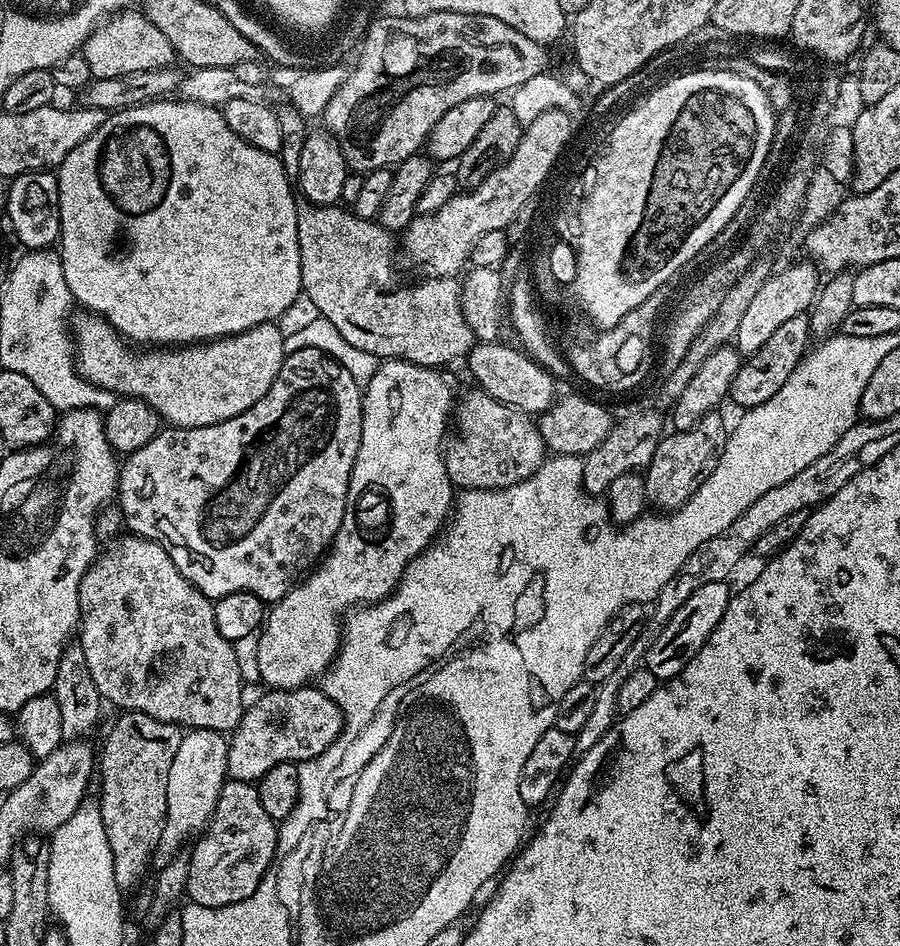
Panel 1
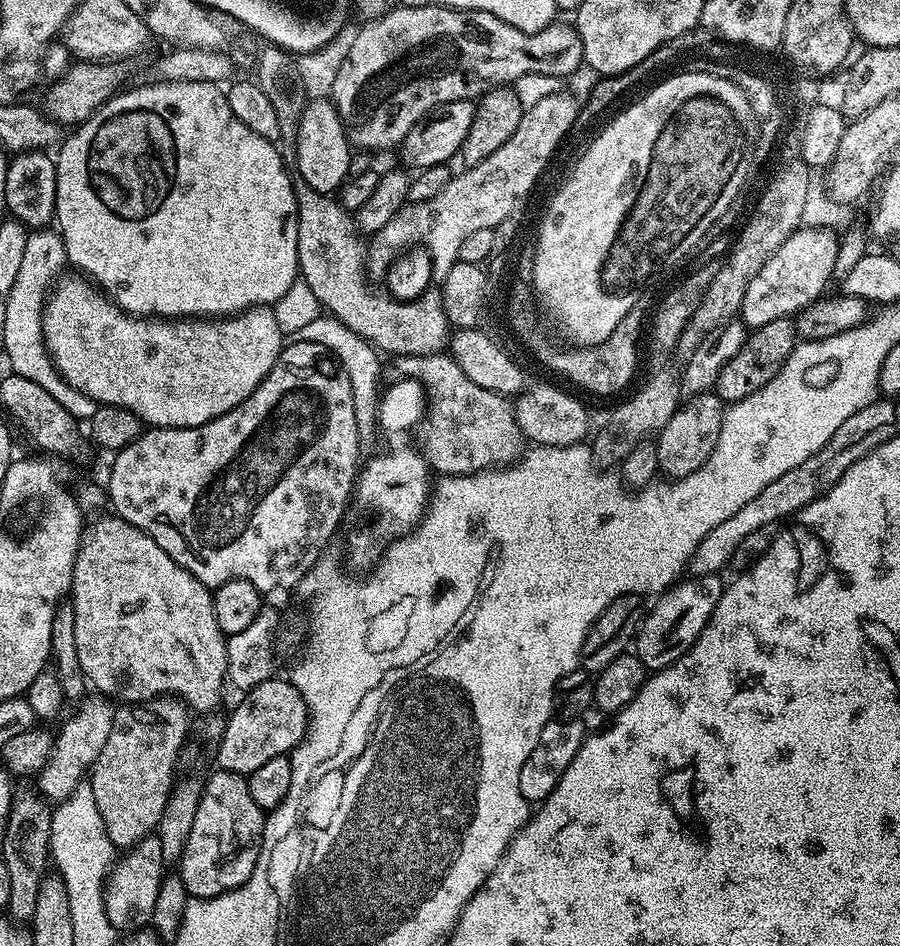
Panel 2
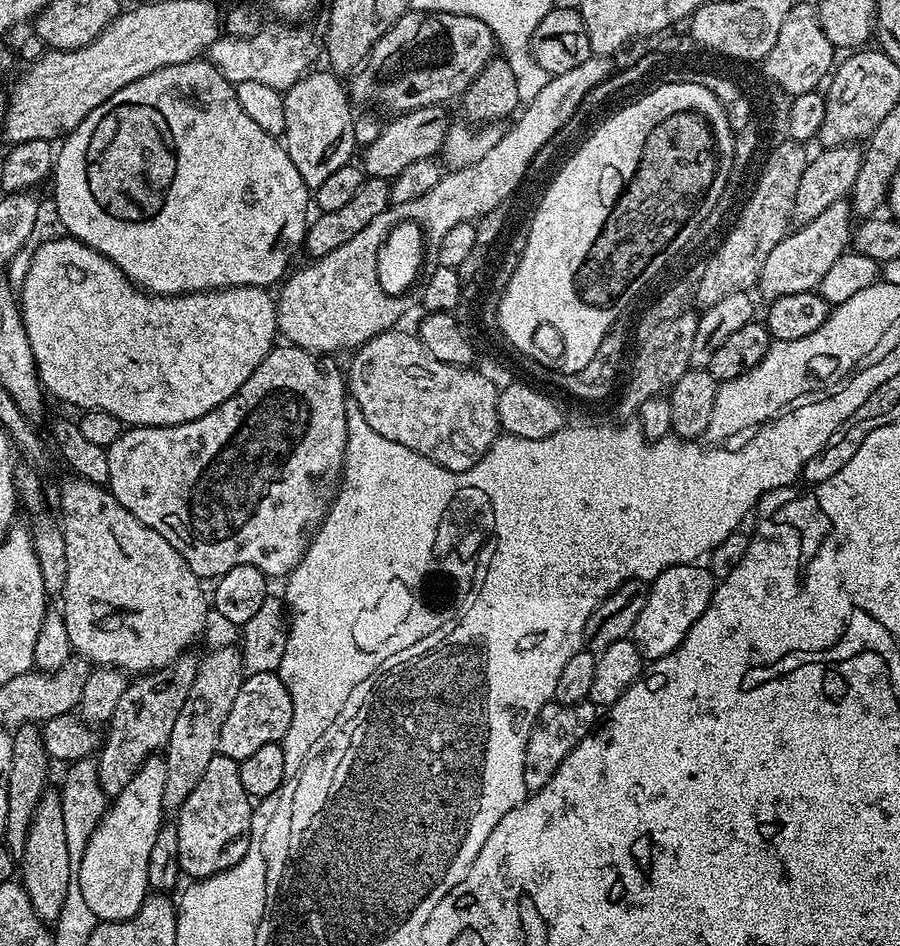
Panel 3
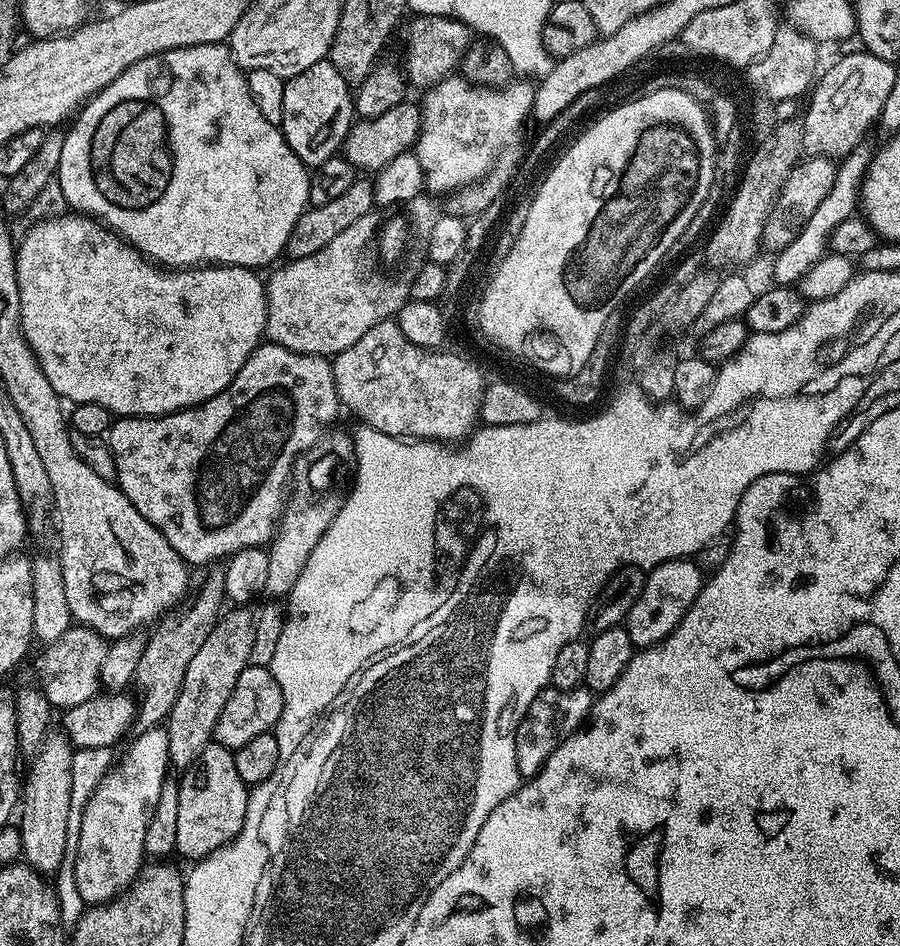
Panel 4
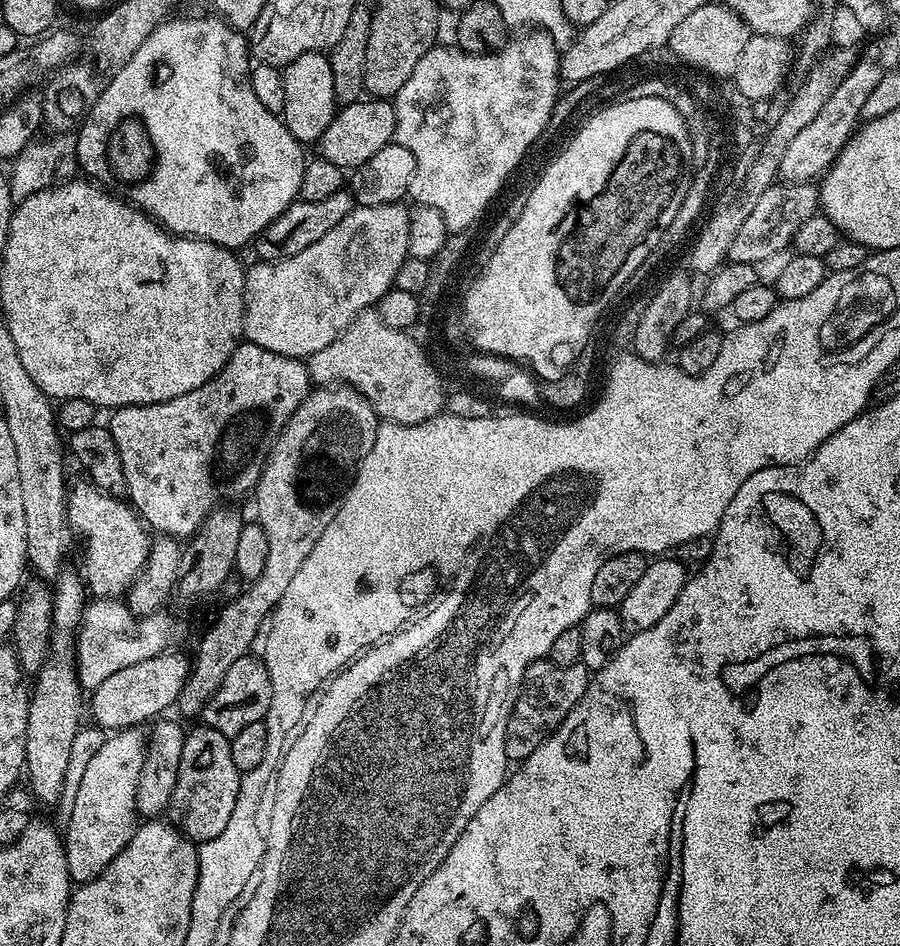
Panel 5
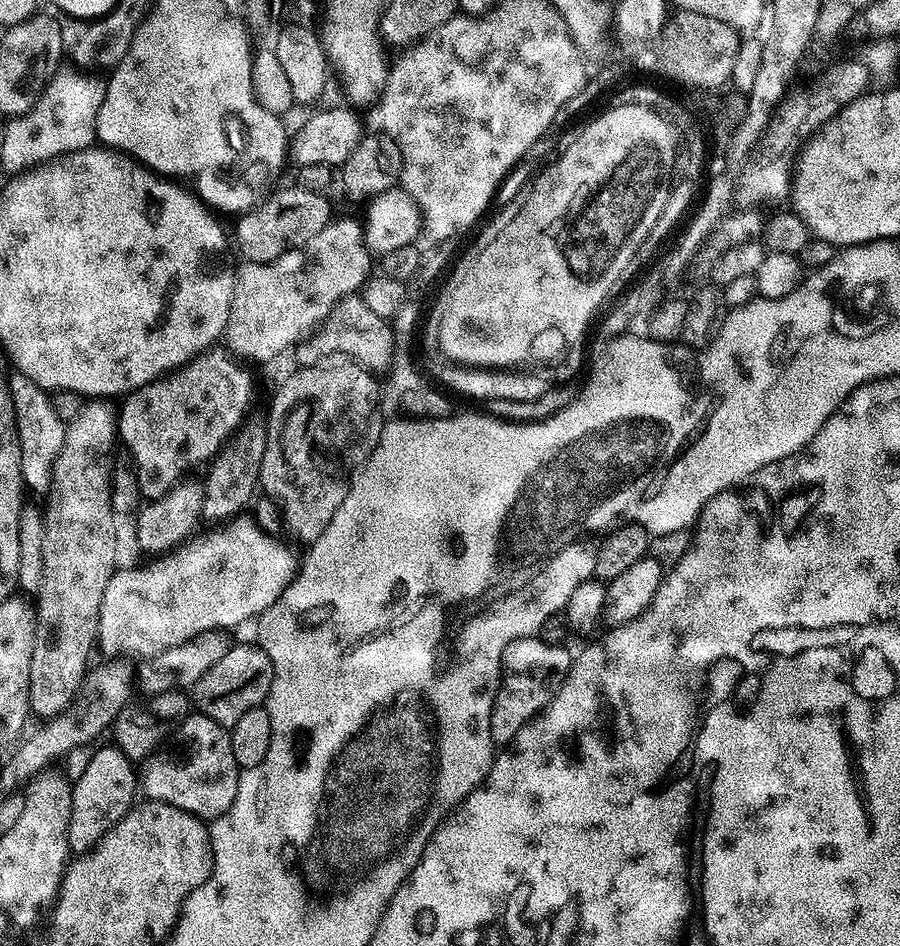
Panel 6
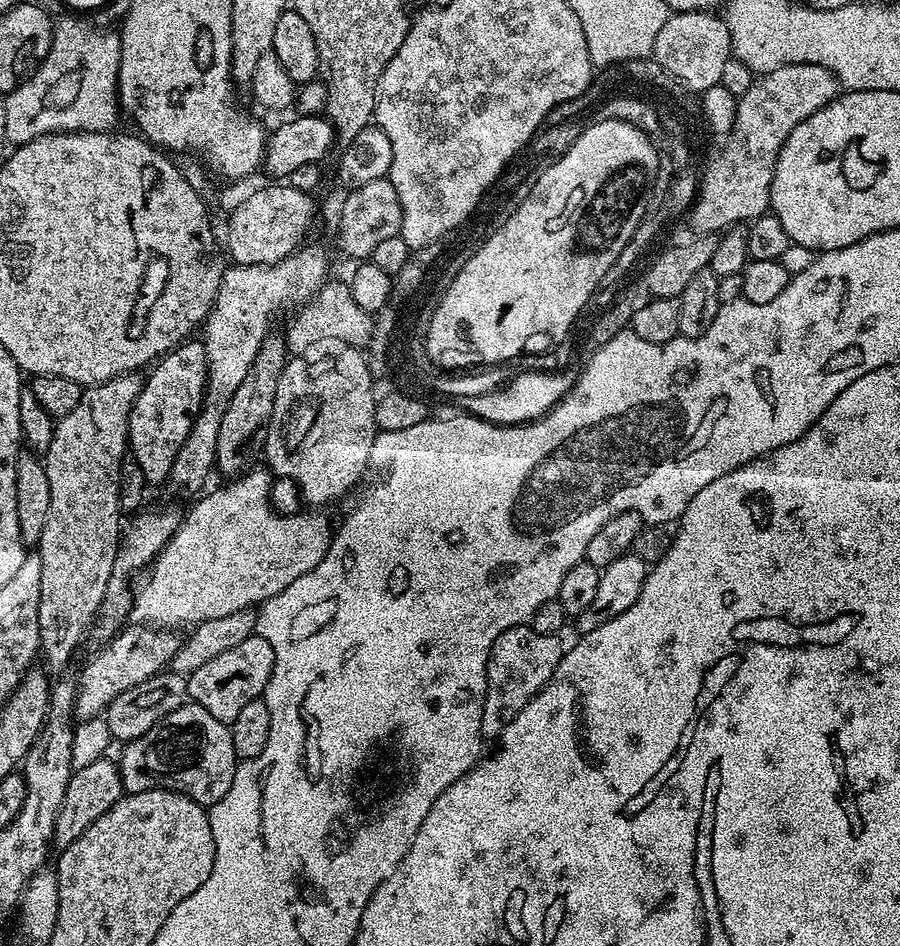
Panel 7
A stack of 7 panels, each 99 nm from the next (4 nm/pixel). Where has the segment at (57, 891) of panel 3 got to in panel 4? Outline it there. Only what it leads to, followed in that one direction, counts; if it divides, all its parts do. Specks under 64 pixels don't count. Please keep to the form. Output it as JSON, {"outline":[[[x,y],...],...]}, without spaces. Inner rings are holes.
{"outline":[[[53,731],[45,736],[39,752],[31,757],[28,777],[22,780],[22,811],[18,827],[22,834],[23,859],[41,874],[55,874],[62,866],[62,854],[66,854],[66,826],[70,826],[70,770],[72,769],[72,741],[63,731]]]}

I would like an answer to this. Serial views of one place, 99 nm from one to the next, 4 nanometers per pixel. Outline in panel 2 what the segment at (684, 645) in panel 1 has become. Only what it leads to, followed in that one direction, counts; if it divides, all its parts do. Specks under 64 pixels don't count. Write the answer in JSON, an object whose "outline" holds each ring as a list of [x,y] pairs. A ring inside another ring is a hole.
{"outline":[[[719,575],[692,576],[681,579],[659,597],[656,605],[647,609],[644,623],[634,641],[634,654],[649,670],[659,670],[670,666],[682,654],[694,646],[702,630],[710,622],[718,602],[722,598],[726,584]]]}

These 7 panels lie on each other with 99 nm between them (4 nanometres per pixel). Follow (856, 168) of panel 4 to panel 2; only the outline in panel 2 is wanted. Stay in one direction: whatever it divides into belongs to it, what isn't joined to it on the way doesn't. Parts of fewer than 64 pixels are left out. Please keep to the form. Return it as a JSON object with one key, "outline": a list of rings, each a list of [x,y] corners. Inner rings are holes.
{"outline":[[[801,227],[797,229],[751,279],[745,298],[742,299],[738,313],[739,319],[743,320],[749,329],[761,328],[762,325],[776,321],[778,318],[791,317],[821,298],[825,293],[824,288],[834,276],[839,239],[839,233],[833,228]]]}

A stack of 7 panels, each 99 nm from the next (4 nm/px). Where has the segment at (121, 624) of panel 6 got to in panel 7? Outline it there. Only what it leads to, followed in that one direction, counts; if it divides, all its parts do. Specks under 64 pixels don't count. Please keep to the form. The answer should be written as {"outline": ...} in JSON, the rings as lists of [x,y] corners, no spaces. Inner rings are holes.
{"outline":[[[249,467],[247,472],[229,479],[225,488],[201,495],[197,499],[201,500],[183,513],[178,530],[147,569],[144,585],[137,592],[135,589],[130,613],[135,623],[180,630],[183,624],[195,626],[210,618],[226,618],[226,614],[238,610],[255,609],[274,594],[286,590],[294,578],[302,578],[302,574],[322,562],[332,544],[333,525],[328,525],[327,518],[319,516],[316,510],[301,510],[294,516],[278,515],[268,497],[274,477],[267,467],[256,467]]]}

